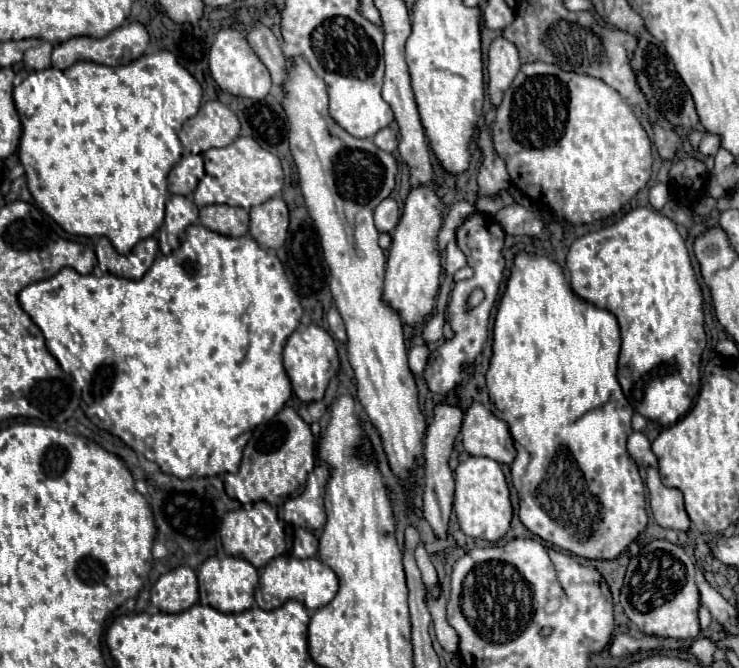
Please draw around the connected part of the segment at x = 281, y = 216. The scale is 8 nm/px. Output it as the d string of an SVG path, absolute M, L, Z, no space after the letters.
M271 198L269 202L251 208L249 234L261 248L277 250L283 246L287 236L289 210L283 198Z

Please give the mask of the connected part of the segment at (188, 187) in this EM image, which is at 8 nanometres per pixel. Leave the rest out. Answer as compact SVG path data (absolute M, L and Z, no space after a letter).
M189 155L183 157L177 166L169 172L167 188L171 194L191 196L197 188L197 182L205 175L203 155Z

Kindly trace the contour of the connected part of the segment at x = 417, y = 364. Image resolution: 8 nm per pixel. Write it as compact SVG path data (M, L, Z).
M425 344L413 346L409 350L409 368L413 370L413 374L423 374L427 366L427 358L429 358L429 348Z

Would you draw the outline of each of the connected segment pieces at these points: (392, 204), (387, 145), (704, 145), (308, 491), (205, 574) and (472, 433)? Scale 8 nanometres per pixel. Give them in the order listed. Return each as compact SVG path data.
M385 198L375 208L375 226L379 232L391 232L399 222L399 206L393 198Z
M383 128L383 130L379 130L375 136L373 136L373 142L381 148L381 150L385 150L385 152L393 152L395 148L397 148L397 134L391 130L391 128Z
M705 134L699 144L699 152L703 156L715 156L717 150L719 150L719 138L715 134Z
M319 464L307 478L307 486L301 496L291 498L285 502L283 508L283 520L287 524L301 526L305 530L319 530L325 524L325 482L329 478L329 468L325 464Z
M233 556L207 558L201 568L197 570L198 582L203 584L203 590L207 594L207 602L209 606L213 606L215 610L233 614L233 612L243 612L249 610L253 606L253 592L255 586L259 582L259 574L257 570L245 562L243 558L235 558Z
M473 402L463 418L463 446L471 456L487 456L501 464L515 460L515 446L509 426L493 416L483 404Z

